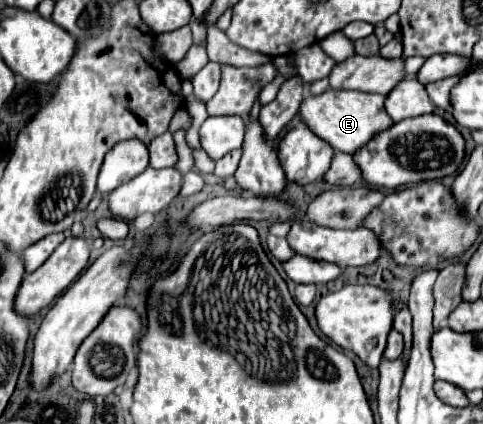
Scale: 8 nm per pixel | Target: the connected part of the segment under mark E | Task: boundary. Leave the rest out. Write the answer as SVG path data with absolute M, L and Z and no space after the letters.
M329 87L321 95L307 95L299 107L299 117L317 137L327 141L335 151L355 153L373 135L393 125L391 117L383 107L383 101L385 95L371 95L363 91L343 91Z

